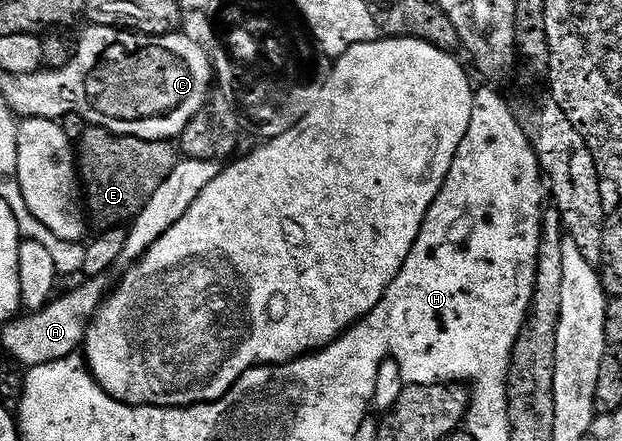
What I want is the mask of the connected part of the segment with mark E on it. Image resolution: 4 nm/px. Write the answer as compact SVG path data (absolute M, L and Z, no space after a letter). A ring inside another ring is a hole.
M88 126L87 132L77 143L77 166L90 226L99 227L95 229L105 232L130 224L139 216L141 209L145 209L153 193L161 189L165 177L173 173L173 169L179 162L181 162L181 152L174 142L166 139L142 139L132 135L118 135L104 127Z

